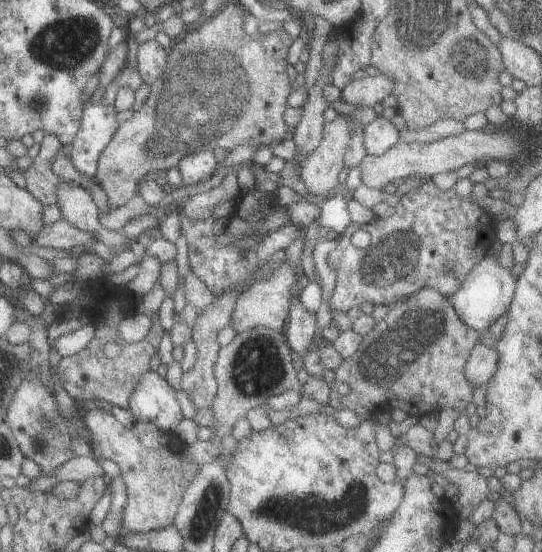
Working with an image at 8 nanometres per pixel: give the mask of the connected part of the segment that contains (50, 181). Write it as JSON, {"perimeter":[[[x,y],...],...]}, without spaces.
{"perimeter":[[[44,135],[37,155],[22,172],[24,189],[42,206],[56,204],[56,188],[61,183],[75,185],[70,181],[63,181],[50,169],[50,160],[61,148],[56,136]]]}

